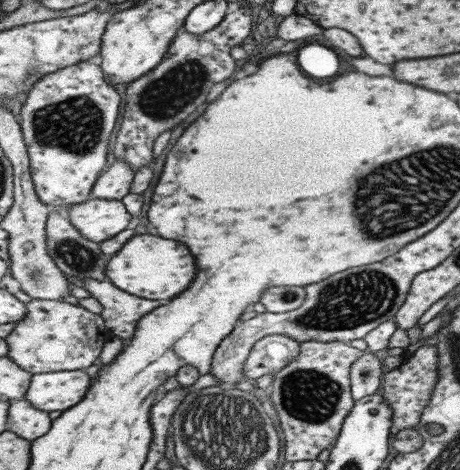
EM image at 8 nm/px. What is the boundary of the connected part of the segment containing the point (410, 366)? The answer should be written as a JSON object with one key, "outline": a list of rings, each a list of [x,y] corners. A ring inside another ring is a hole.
{"outline":[[[435,345],[418,347],[408,360],[401,362],[398,367],[390,371],[385,371],[379,388],[381,389],[383,403],[387,403],[393,411],[391,426],[389,426],[389,432],[392,435],[403,430],[403,428],[414,429],[419,424],[421,412],[431,398],[431,390],[433,390],[435,382],[437,382],[437,349],[435,349]]]}

